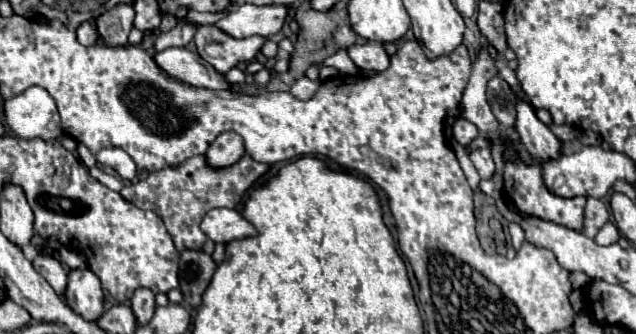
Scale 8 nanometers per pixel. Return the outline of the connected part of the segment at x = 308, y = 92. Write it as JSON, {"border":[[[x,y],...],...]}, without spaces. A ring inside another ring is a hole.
{"border":[[[302,76],[300,80],[294,82],[294,86],[290,88],[290,94],[296,96],[298,100],[308,100],[308,98],[312,98],[316,94],[316,90],[318,90],[318,82],[312,82],[310,78]]]}

